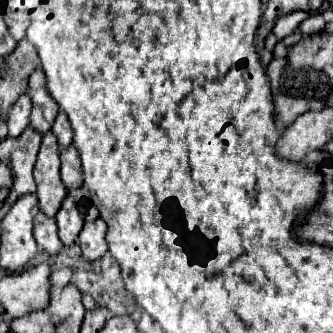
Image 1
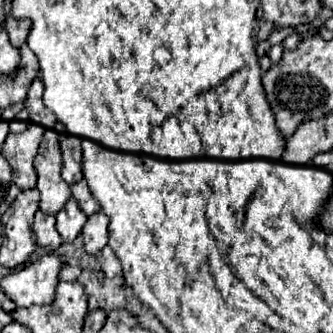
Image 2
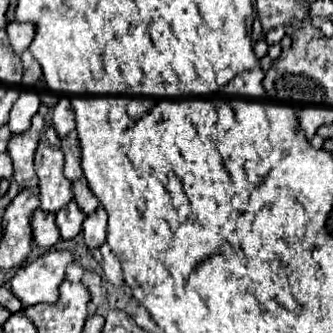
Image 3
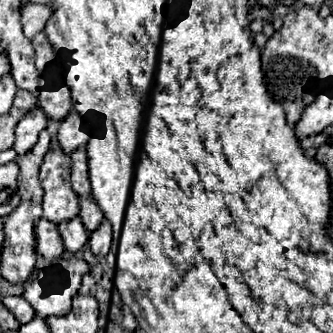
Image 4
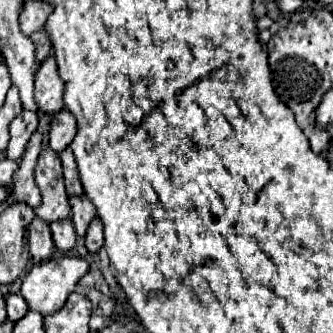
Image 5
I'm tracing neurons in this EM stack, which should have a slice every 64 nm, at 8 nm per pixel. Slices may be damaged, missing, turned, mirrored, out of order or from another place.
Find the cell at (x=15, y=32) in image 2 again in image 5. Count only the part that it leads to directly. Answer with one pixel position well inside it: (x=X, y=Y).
(x=36, y=13)

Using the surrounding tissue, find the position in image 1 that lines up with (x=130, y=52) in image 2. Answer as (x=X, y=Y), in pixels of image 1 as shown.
(x=133, y=38)

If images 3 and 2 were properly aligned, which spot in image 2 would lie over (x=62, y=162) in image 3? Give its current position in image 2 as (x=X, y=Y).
(x=62, y=166)

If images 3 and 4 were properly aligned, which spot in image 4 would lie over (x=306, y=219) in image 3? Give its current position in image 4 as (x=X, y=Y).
(x=291, y=226)

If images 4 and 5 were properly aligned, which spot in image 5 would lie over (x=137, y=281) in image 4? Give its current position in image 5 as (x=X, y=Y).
(x=144, y=282)

